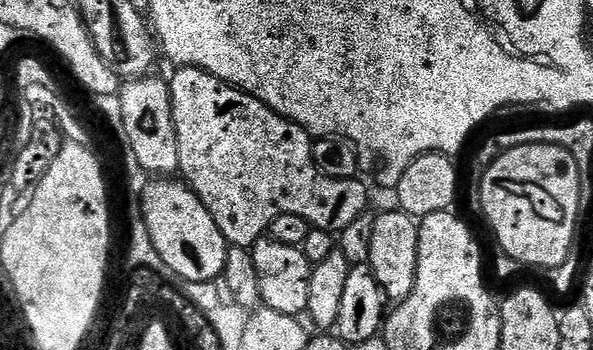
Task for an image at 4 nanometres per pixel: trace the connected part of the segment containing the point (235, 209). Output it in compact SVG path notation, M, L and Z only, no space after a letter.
M177 67L173 72L176 73L170 76L168 89L172 95L172 117L174 118L174 130L178 138L179 175L182 177L183 183L187 184L202 202L202 206L206 206L206 210L210 210L210 218L214 218L214 222L218 222L218 230L222 230L222 234L228 240L229 245L251 249L252 245L271 229L274 218L278 218L281 214L298 214L302 218L306 218L306 222L312 225L313 228L339 234L346 230L346 226L350 226L350 222L354 222L369 211L368 188L363 184L365 181L360 178L355 180L335 180L326 174L322 174L314 162L314 154L312 153L313 137L309 136L302 126L298 126L294 121L288 120L282 114L270 110L270 106L266 106L249 92L244 92L240 88L235 88L233 84L227 84L218 78L214 78L214 74L210 74L206 70Z

